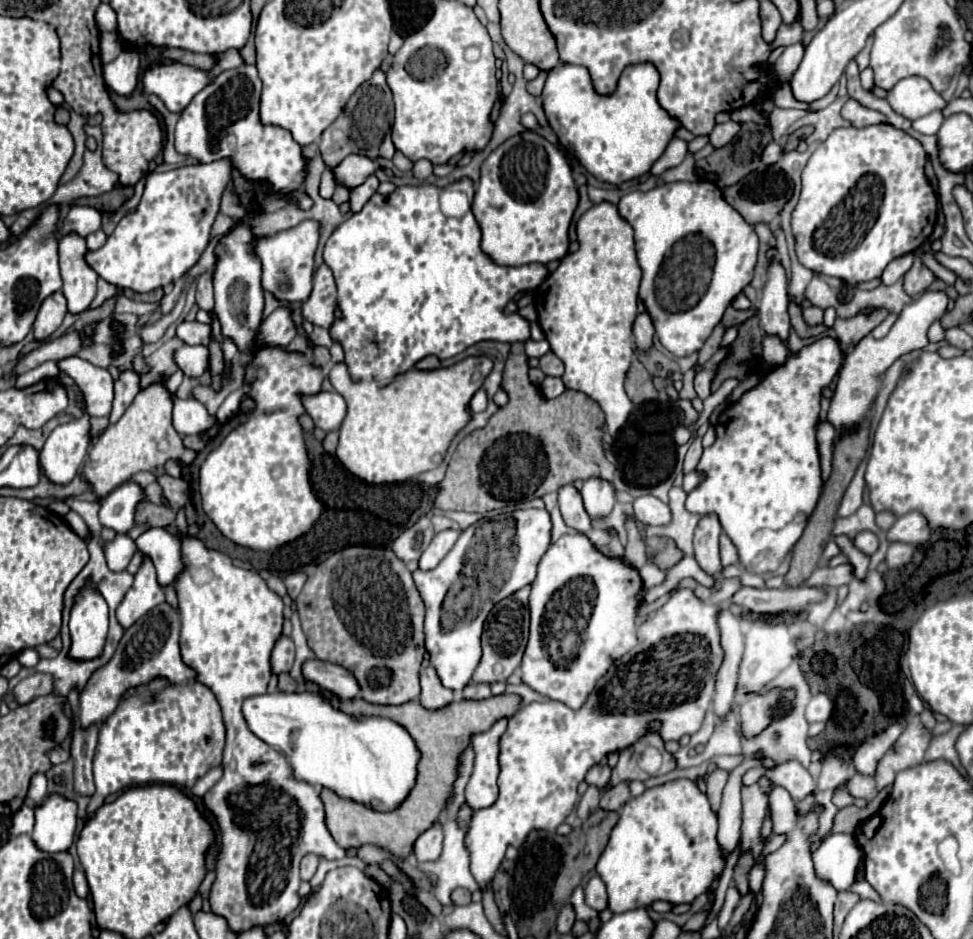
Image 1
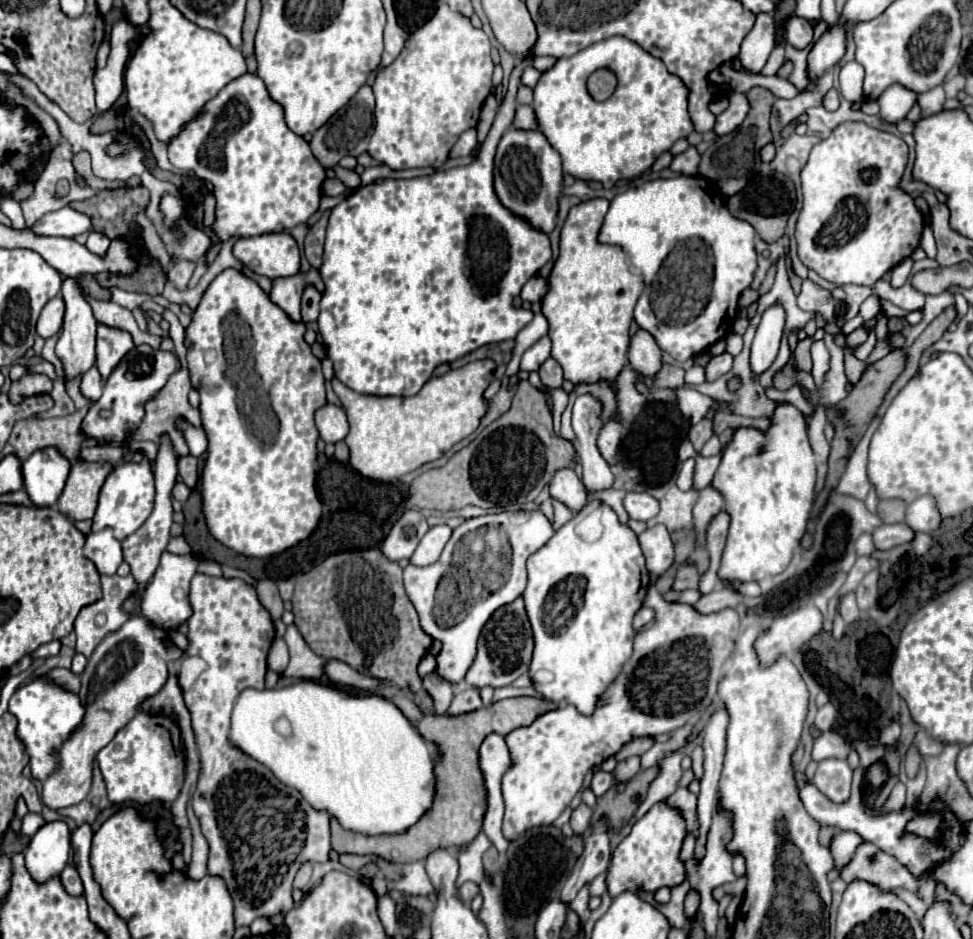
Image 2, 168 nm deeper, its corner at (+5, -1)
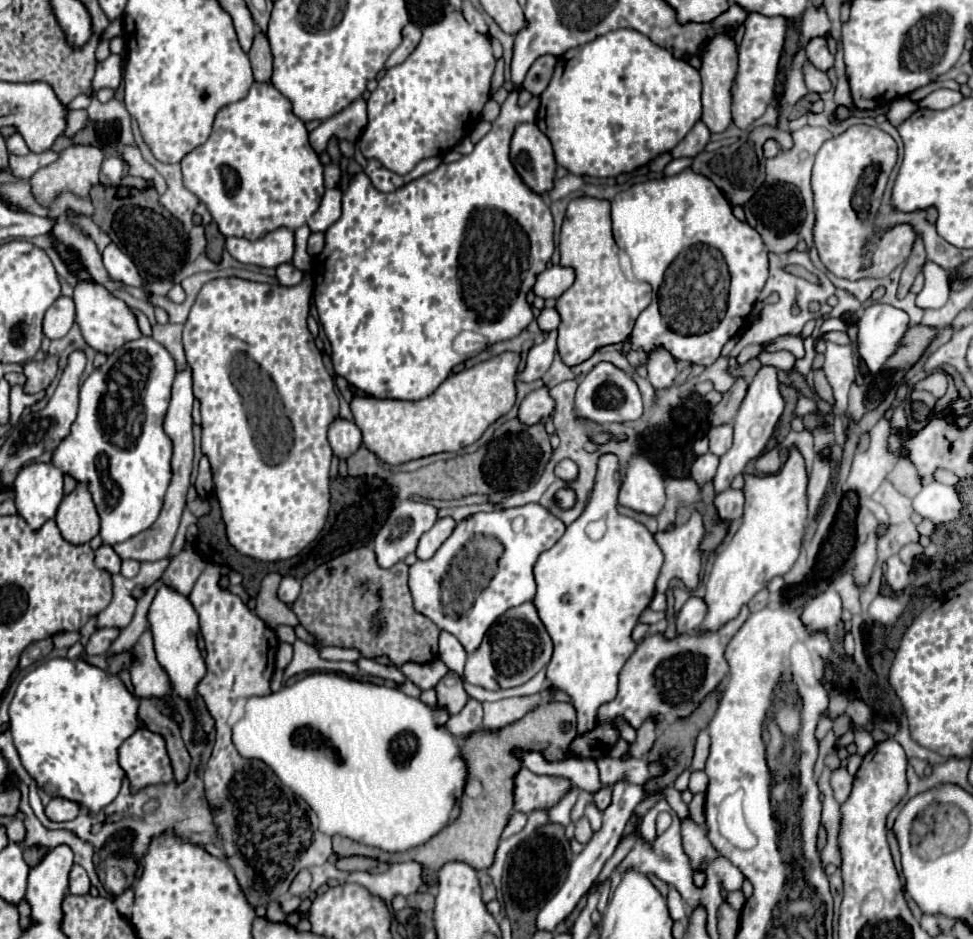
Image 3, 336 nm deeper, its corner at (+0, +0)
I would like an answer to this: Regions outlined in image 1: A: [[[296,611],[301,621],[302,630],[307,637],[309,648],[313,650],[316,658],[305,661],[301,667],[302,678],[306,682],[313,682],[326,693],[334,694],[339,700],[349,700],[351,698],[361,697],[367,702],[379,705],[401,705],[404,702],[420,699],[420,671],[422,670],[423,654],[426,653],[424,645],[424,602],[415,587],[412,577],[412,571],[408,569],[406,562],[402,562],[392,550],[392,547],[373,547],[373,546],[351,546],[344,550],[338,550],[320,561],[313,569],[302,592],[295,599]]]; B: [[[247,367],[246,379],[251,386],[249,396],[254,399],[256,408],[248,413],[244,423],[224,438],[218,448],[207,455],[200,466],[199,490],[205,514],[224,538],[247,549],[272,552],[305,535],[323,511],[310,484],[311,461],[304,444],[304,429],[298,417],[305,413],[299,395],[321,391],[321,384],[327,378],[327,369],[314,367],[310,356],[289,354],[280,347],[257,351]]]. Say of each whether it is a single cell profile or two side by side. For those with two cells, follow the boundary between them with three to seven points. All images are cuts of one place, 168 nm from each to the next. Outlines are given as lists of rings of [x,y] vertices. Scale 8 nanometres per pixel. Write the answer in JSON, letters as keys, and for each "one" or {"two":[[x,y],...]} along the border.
{"A":{"two":[[316,658],[337,663],[344,667],[357,682],[359,688],[358,696]]},"B":"one"}

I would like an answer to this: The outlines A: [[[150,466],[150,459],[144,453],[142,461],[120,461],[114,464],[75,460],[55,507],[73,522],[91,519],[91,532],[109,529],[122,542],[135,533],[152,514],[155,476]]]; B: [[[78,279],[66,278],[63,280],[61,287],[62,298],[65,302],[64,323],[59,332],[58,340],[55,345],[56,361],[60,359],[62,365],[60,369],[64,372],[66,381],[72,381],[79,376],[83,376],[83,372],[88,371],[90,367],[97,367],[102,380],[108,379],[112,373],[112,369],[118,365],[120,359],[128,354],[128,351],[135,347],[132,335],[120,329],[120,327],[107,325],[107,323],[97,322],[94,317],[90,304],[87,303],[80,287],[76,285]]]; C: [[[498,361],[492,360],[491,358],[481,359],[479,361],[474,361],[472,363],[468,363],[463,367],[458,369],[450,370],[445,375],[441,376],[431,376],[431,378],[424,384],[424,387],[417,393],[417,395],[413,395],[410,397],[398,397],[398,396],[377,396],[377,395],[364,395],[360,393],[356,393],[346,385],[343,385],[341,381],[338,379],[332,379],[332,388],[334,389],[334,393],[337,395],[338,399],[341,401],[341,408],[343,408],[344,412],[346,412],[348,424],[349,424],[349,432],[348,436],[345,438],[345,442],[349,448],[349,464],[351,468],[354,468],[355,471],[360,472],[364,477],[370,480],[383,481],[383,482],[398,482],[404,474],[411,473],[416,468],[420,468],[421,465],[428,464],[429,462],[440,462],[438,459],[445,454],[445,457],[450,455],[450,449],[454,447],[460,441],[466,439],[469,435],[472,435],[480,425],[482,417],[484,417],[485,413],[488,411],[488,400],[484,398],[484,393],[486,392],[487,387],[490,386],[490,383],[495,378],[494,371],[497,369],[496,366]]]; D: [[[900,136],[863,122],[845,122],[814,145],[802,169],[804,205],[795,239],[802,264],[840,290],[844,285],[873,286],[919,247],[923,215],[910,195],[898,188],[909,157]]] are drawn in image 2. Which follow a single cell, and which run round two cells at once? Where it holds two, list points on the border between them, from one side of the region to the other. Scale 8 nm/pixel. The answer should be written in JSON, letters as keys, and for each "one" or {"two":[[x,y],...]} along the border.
{"A":{"two":[[111,464],[107,477],[99,489],[92,519]]},"B":{"two":[[97,322],[94,344],[95,365]]},"C":"one","D":"one"}

